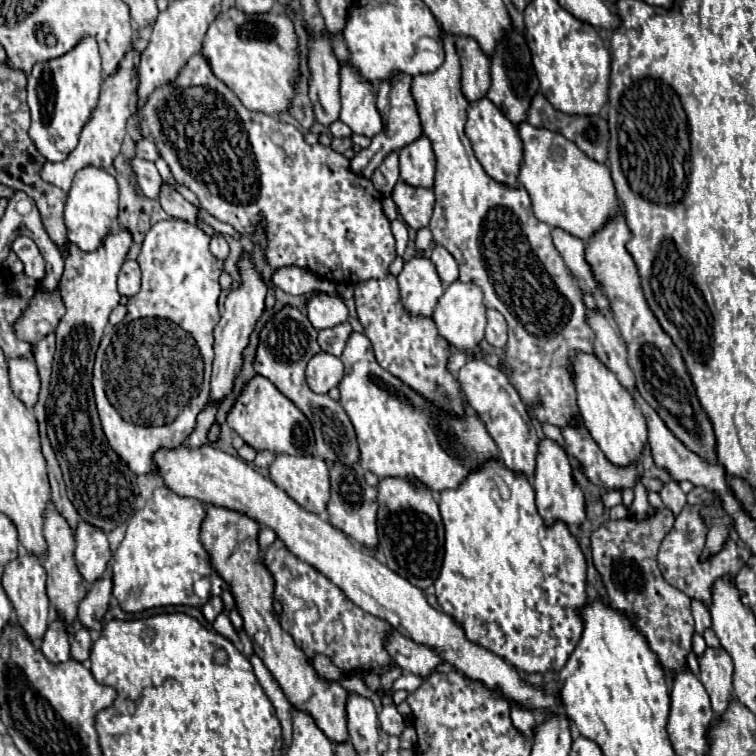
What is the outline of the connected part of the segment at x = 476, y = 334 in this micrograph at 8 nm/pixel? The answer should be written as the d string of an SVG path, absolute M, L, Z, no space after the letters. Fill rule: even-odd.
M460 279L452 281L446 289L444 295L438 299L434 307L434 321L438 325L440 335L458 349L474 349L480 339L484 339L484 327L486 327L486 307L482 303L482 291L474 283L462 283Z

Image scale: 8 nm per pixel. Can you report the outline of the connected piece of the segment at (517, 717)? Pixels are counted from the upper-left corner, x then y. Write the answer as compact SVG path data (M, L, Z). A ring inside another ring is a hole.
M510 707L510 715L512 715L512 723L516 729L520 729L524 735L532 737L534 727L536 727L536 717L532 711L528 711L526 707Z

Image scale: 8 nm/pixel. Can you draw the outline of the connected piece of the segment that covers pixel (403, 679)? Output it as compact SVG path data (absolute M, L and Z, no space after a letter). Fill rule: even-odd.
M402 674L391 688L391 695L398 690L414 692L422 683L424 678L414 674Z

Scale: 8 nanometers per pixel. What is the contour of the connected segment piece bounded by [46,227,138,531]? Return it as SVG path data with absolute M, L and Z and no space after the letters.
M118 227L110 231L100 247L96 251L80 251L74 243L66 243L66 267L60 279L60 293L66 305L66 313L60 319L60 325L56 327L56 355L52 363L52 381L50 381L50 397L46 403L46 421L48 421L48 437L52 443L52 449L58 457L58 463L62 467L62 475L66 481L68 497L72 505L76 507L80 519L100 527L102 531L112 531L120 523L126 523L130 515L136 509L136 475L128 469L128 465L110 449L104 431L100 427L100 419L94 405L94 393L92 393L92 365L94 355L100 345L104 327L108 325L110 311L118 305L120 293L116 289L116 279L120 273L120 267L132 247L132 235L124 227Z

